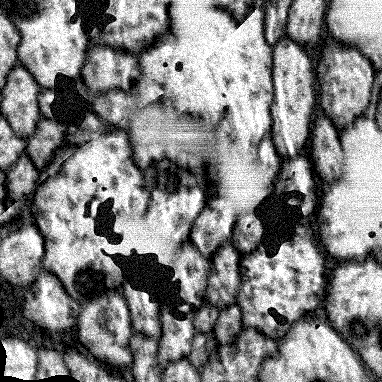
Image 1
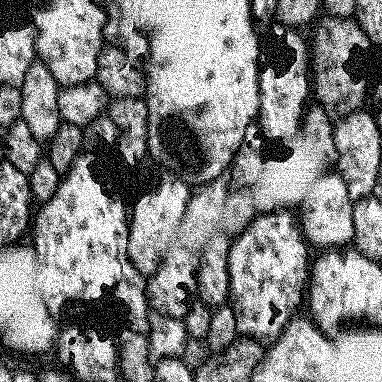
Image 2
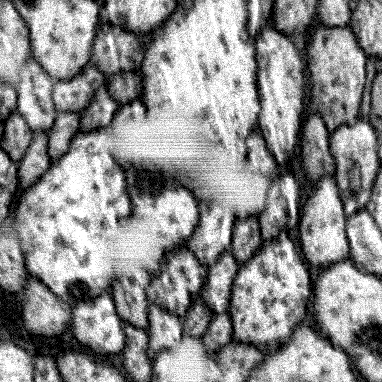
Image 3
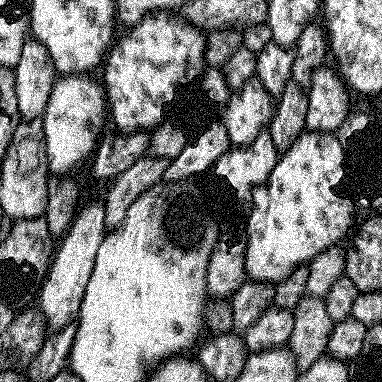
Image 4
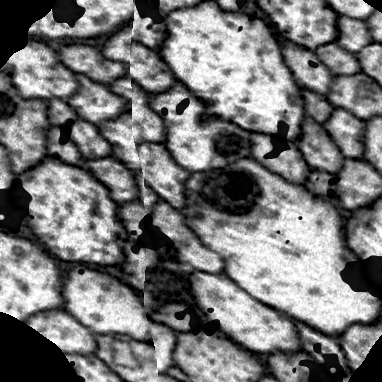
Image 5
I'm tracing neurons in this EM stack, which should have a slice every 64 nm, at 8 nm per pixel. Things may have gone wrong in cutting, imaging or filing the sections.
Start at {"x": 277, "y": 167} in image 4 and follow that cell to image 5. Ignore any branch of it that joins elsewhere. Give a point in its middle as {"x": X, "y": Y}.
{"x": 231, "y": 64}

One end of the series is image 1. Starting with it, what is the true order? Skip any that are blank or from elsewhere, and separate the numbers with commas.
1, 2, 3, 4, 5

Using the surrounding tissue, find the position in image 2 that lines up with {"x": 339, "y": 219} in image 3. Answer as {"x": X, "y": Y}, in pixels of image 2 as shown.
{"x": 344, "y": 200}

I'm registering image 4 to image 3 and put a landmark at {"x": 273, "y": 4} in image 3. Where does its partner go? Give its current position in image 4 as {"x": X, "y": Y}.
{"x": 44, "y": 341}

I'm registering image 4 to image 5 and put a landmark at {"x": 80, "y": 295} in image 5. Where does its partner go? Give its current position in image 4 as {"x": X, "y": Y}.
{"x": 75, "y": 97}

